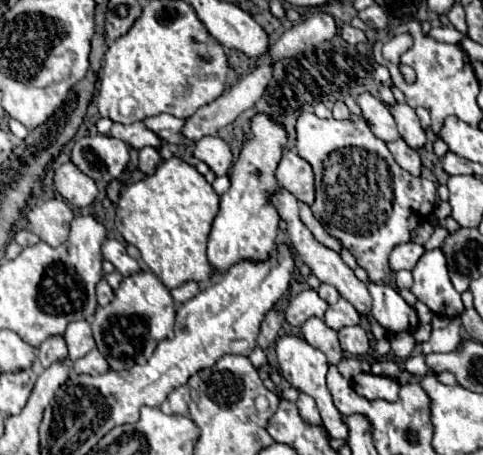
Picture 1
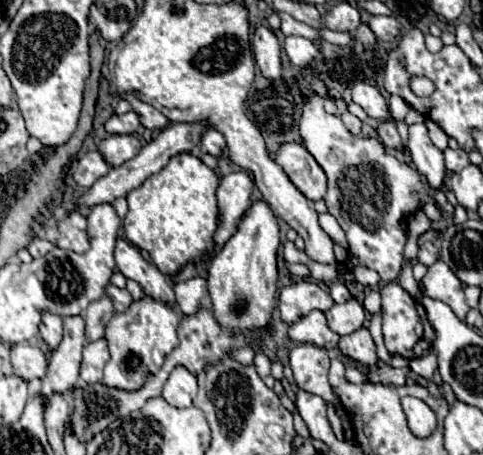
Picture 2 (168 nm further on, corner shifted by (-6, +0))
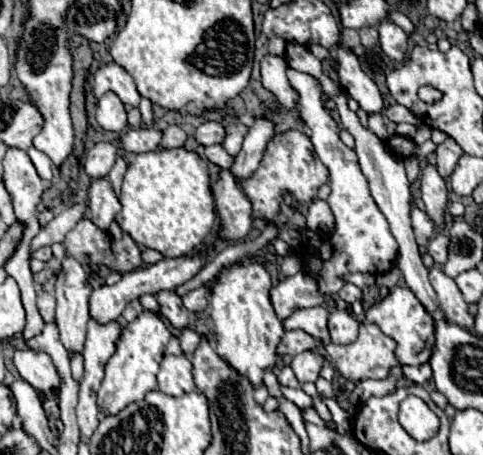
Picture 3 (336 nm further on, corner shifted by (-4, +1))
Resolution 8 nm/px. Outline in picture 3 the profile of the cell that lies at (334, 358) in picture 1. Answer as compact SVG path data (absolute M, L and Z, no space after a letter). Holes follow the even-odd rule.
M323 306L315 308L305 308L305 310L295 310L285 322L285 330L303 330L309 336L321 340L323 344L329 344L329 330L327 330L327 316L329 312Z

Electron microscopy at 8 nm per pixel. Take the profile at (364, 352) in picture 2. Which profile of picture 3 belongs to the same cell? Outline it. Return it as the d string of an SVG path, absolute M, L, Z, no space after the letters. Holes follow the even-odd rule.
M361 322L359 336L355 342L351 342L351 344L327 344L325 348L327 348L327 354L331 356L337 372L349 380L365 380L365 378L385 380L389 374L389 368L397 364L397 358L393 354L395 342L389 336L385 336L377 324L371 324L371 322Z

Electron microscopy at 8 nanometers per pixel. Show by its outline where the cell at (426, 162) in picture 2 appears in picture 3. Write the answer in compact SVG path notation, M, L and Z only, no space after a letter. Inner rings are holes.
M423 164L421 168L421 196L425 202L425 212L431 216L435 224L443 224L445 204L447 204L447 186L441 174L437 172L437 164Z

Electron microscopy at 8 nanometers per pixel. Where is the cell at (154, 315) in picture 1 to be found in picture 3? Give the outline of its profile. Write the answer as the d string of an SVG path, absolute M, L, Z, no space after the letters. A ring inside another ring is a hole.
M143 310L133 322L121 328L121 336L115 348L115 354L105 366L105 378L97 392L97 406L109 414L117 414L127 404L141 400L147 392L157 388L157 370L165 348L171 340L171 332L159 314Z

